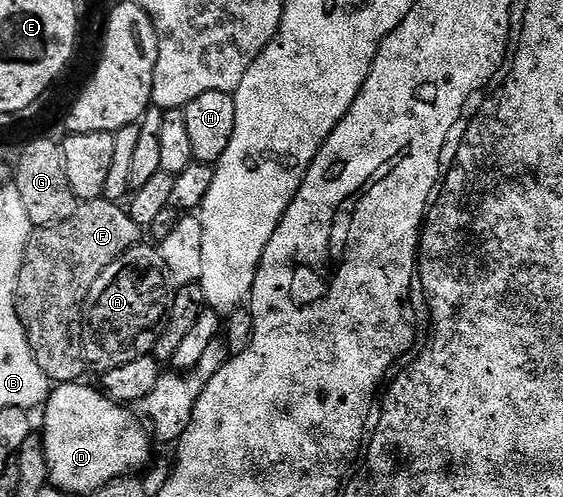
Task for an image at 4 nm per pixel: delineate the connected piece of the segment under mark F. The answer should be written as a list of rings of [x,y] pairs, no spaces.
[[[104,196],[90,202],[81,202],[71,220],[34,229],[30,234],[23,256],[23,268],[17,281],[17,315],[25,329],[29,347],[33,349],[33,359],[39,364],[39,368],[43,368],[50,383],[76,382],[86,377],[85,339],[81,336],[85,301],[95,280],[103,276],[103,268],[119,260],[123,252],[138,245],[142,241],[141,234],[142,227],[131,220],[128,209],[124,205],[107,201]]]

